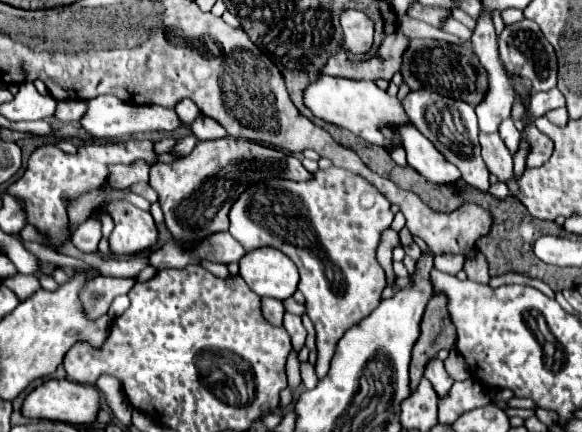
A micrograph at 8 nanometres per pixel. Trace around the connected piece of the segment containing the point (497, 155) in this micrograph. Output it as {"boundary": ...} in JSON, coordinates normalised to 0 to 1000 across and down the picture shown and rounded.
{"boundary":[[[825,310],[825,333],[838,398],[869,426],[880,412],[880,361],[873,343],[856,310]]]}

